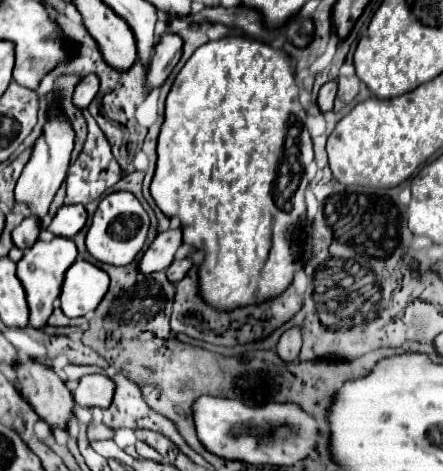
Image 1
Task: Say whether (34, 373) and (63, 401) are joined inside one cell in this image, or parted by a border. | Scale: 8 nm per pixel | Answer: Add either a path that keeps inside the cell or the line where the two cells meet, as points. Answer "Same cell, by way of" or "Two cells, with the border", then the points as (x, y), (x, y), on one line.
Same cell, by way of (55, 401)

